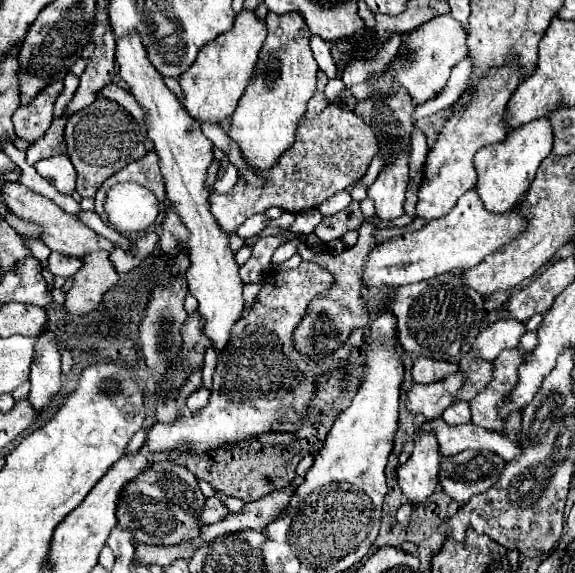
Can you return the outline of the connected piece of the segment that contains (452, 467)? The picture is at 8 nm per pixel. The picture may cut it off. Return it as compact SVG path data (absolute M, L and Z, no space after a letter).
M464 450L456 456L442 458L438 480L452 500L464 504L470 496L486 492L496 484L504 464L506 462L492 452Z

